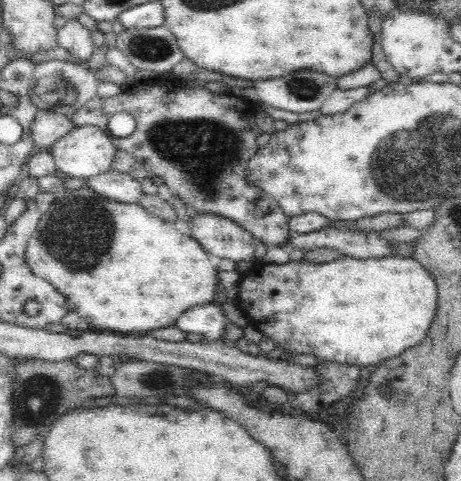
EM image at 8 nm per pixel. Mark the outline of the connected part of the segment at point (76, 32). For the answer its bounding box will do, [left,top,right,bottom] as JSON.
[57,18,95,62]

